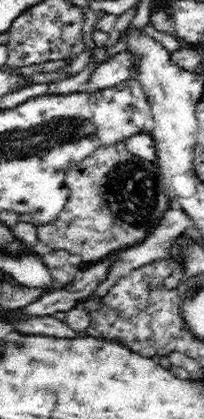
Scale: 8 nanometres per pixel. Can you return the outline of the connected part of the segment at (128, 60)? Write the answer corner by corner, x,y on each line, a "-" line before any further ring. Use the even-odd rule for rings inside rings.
121,51
99,62
98,67
90,74
87,87
83,91
95,92
99,89
111,88
120,82
133,79
133,57

